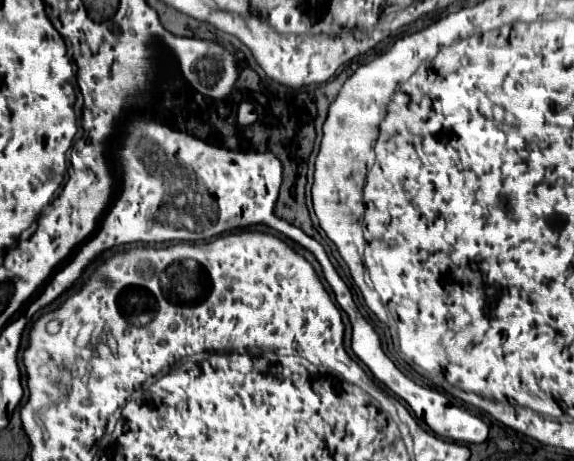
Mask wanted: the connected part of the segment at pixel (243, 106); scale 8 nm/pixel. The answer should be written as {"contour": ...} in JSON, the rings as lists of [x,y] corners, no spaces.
{"contour":[[[243,101],[239,104],[236,117],[236,125],[238,127],[248,127],[248,125],[252,125],[257,119],[258,116],[254,113],[252,102]]]}

